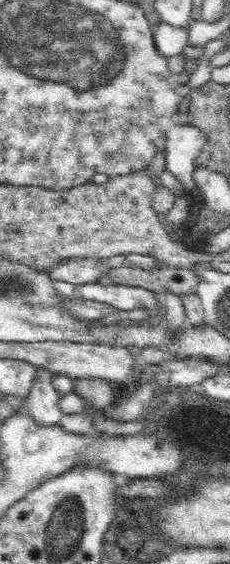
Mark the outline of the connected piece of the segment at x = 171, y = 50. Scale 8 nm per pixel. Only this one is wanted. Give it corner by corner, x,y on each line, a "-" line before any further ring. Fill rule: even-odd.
164,21
152,26
152,39
154,40
154,51
161,58
173,58
185,52
191,40
191,30
194,21
185,26
175,26

